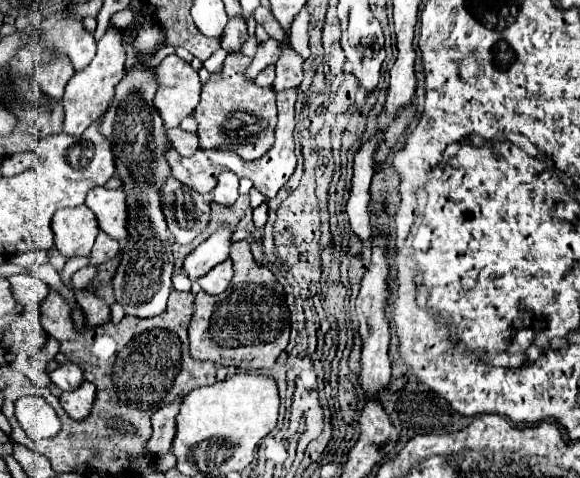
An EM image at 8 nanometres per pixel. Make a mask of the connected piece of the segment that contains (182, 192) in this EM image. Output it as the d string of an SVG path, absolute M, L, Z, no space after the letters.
M172 175L166 177L166 183L162 187L162 209L170 233L180 245L192 243L192 239L198 237L208 225L210 205L206 197L186 187Z

